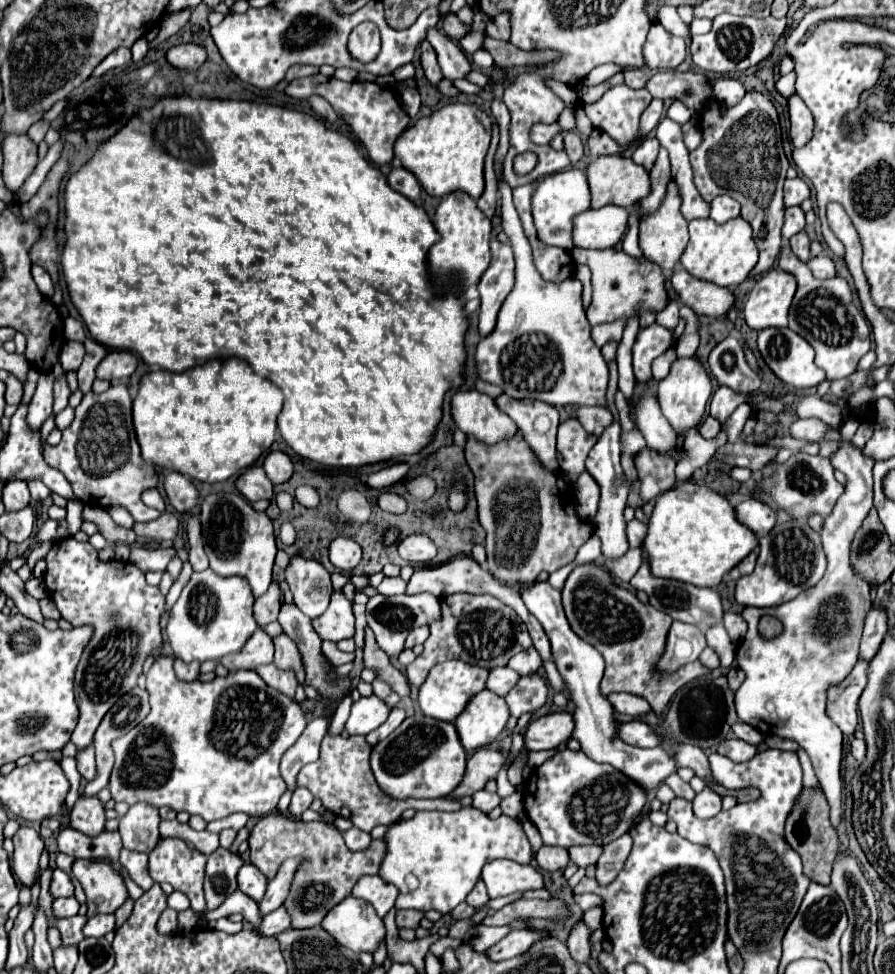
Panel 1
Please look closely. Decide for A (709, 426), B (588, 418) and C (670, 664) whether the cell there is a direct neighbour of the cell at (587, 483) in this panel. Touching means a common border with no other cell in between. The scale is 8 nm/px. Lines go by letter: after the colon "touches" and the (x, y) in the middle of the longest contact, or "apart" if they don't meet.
A: apart
B: apart
C: apart

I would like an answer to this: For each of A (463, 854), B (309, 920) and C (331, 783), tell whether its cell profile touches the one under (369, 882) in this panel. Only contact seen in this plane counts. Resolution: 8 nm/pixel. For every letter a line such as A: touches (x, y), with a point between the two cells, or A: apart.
A: touches (390, 883)
B: touches (361, 877)
C: apart

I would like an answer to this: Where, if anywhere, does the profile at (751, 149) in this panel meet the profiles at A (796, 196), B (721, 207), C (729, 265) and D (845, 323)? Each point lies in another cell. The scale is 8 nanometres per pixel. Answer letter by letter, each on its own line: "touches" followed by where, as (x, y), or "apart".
A: touches (783, 193)
B: touches (730, 197)
C: touches (754, 242)
D: touches (778, 255)

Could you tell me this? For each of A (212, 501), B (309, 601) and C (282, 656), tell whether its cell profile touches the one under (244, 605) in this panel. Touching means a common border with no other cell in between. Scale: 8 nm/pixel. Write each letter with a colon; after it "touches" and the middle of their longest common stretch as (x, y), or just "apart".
A: touches (235, 575)
B: apart
C: apart

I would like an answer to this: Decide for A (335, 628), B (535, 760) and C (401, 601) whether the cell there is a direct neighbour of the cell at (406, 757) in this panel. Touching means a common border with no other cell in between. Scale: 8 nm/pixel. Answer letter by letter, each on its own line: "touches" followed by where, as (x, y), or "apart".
A: apart
B: apart
C: apart

